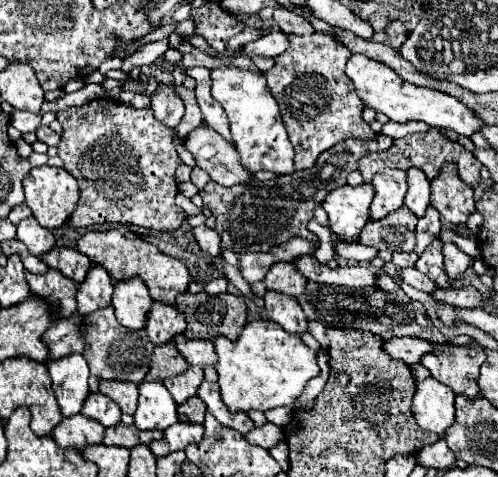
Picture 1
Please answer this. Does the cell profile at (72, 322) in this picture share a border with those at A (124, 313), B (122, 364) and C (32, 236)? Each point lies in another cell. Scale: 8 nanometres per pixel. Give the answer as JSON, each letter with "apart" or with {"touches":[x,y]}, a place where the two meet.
{"A":"apart","B":{"touches":[83,334]},"C":"apart"}

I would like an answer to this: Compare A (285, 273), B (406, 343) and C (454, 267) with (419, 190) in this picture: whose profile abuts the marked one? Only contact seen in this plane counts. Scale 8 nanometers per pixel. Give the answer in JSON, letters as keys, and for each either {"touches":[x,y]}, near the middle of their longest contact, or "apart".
{"A":"apart","B":"apart","C":"apart"}

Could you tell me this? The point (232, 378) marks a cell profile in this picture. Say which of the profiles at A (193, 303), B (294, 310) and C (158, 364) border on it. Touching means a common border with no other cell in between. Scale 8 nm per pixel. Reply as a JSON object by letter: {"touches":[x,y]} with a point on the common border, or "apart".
{"A":{"touches":[230,338]},"B":{"touches":[284,328]},"C":"apart"}

